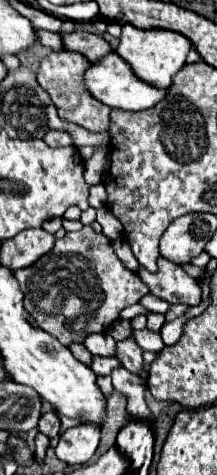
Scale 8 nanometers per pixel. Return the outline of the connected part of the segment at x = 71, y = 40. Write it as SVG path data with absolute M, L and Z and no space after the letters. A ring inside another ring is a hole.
M76 30L72 34L64 34L64 48L66 50L74 50L84 54L90 62L96 62L96 58L104 58L104 54L114 52L112 46L104 40L102 34L92 34L92 32L84 32L84 30Z

